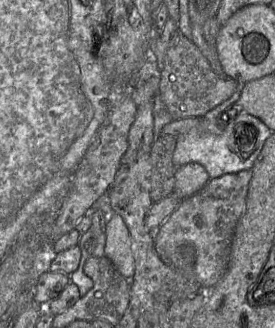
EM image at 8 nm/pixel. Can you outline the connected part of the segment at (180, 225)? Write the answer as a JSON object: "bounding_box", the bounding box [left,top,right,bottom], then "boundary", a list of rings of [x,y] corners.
{"bounding_box":[154,169,252,289],"boundary":[[[252,169],[210,178],[200,191],[182,199],[177,208],[154,231],[155,250],[161,260],[165,264],[170,265],[170,256],[175,249],[181,245],[190,244],[196,250],[195,274],[199,283],[203,289],[211,289],[215,286],[227,271],[234,231],[246,207],[251,178]]]}

